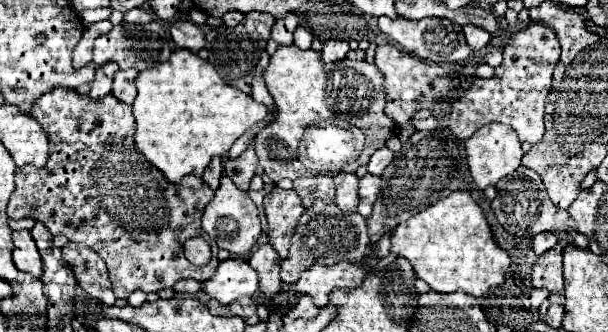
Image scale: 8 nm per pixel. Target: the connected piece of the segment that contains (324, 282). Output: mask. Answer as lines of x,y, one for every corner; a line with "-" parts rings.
367,252
361,266
353,266
353,262
337,262
333,266
313,264
309,270
301,272
299,280
295,282
295,290
301,294
311,294
317,306
325,306
329,302
329,294
335,288
361,286
363,278
371,274
369,268
373,268
375,264
375,252

